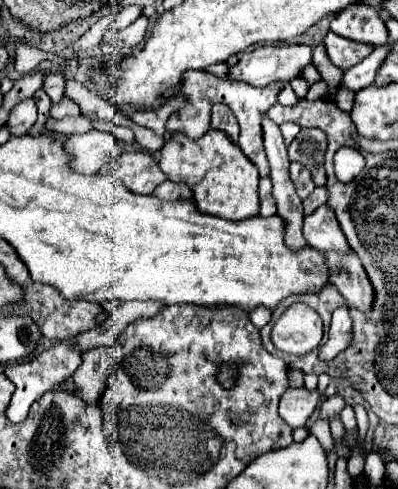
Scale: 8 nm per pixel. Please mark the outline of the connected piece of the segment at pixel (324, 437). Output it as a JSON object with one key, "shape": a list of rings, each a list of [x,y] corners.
{"shape":[[[315,421],[315,423],[309,427],[309,433],[319,439],[319,443],[323,445],[323,449],[325,449],[327,453],[335,453],[335,439],[331,437],[329,423],[327,423],[327,421]]]}

